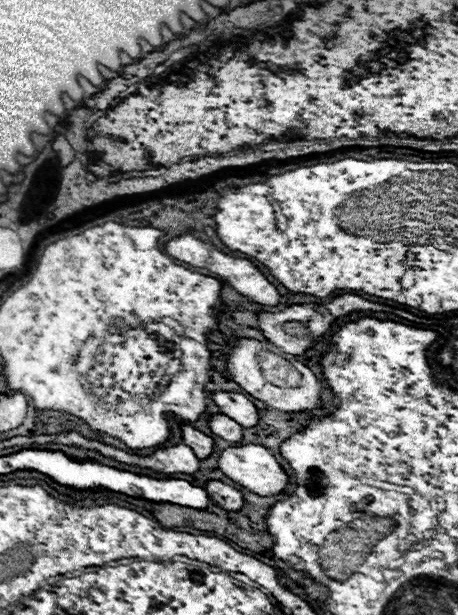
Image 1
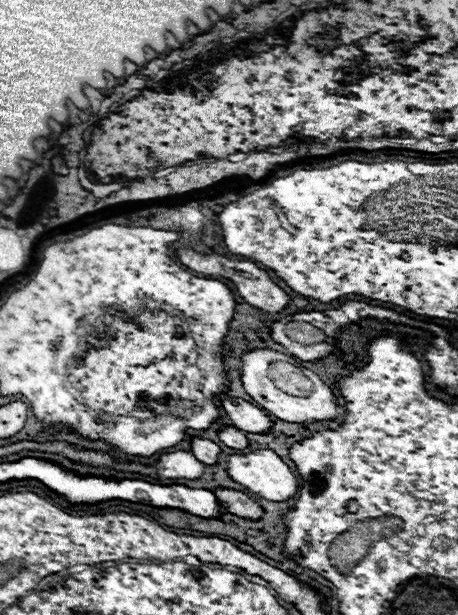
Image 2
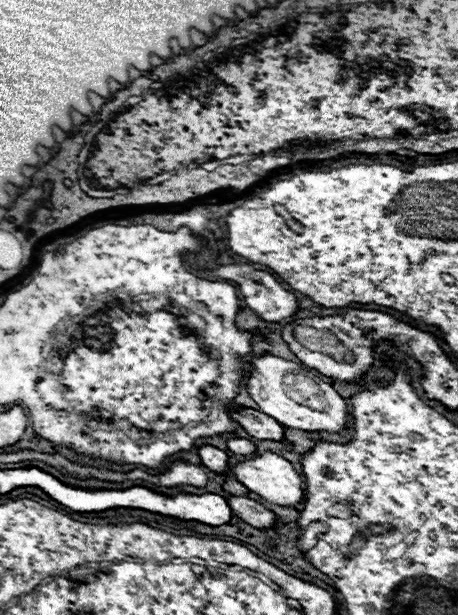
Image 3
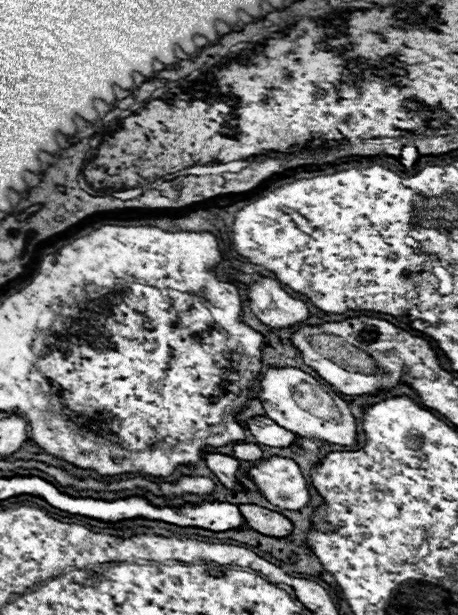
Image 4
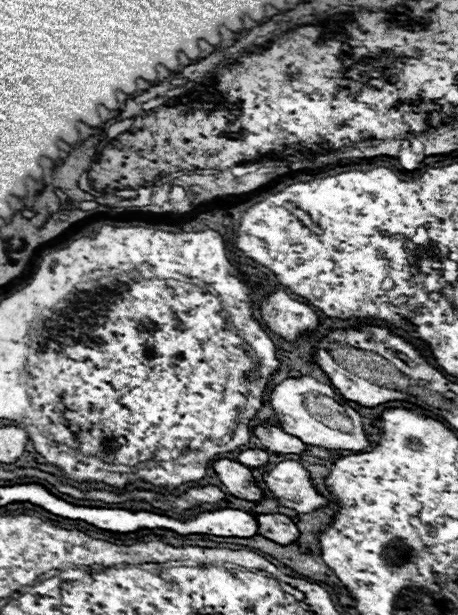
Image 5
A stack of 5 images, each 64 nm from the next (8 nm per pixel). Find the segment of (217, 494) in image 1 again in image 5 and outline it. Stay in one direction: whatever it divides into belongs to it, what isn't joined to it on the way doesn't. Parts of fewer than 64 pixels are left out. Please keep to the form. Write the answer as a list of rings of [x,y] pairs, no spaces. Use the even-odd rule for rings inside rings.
[[[250,512],[250,514],[256,518],[258,530],[264,538],[274,540],[278,544],[290,544],[298,538],[298,528],[288,516],[282,516],[282,514],[256,514],[256,512]]]

